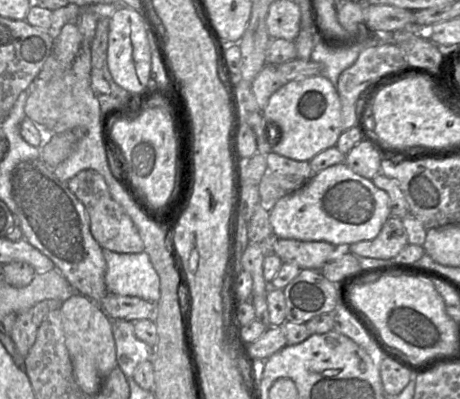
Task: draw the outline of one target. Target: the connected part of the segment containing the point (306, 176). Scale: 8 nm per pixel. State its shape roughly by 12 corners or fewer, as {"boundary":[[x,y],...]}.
{"boundary":[[275,152],[267,167],[284,192],[295,192],[314,175],[308,161]]}

